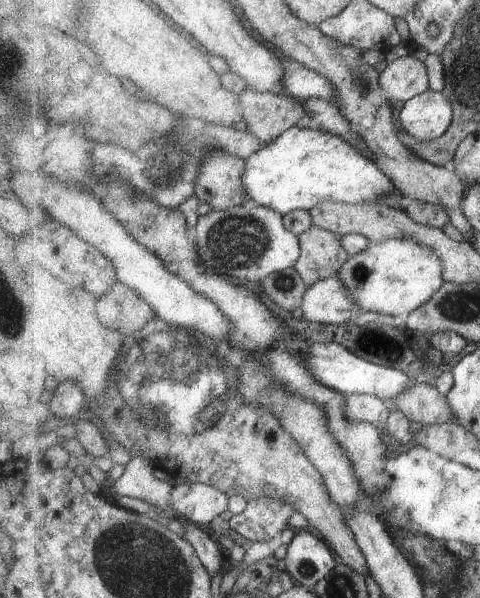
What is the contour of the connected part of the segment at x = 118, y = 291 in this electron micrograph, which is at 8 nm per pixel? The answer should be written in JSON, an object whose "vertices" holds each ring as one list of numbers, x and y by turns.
{"vertices":[[123,282,115,283,107,294,98,299,97,312,105,325,126,336,139,332,157,316,153,306,135,288]]}

